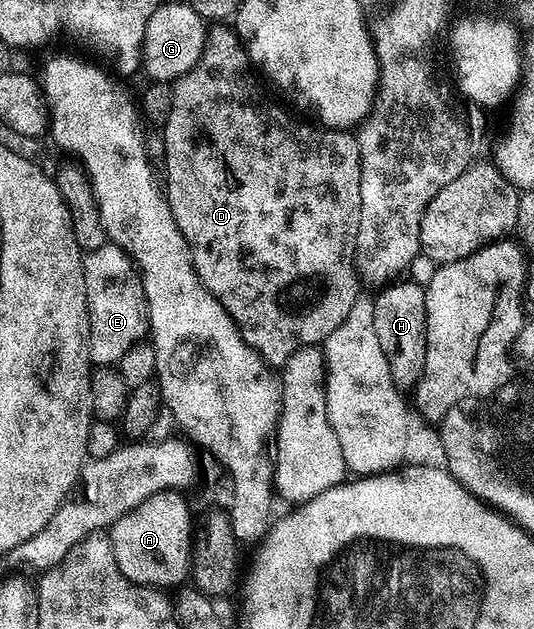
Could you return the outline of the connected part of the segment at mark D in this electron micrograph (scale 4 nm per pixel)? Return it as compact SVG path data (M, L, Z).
M215 26L207 33L207 41L201 50L201 58L197 58L197 62L192 68L174 81L173 87L173 110L169 110L169 118L161 126L163 132L163 160L167 163L167 184L165 180L165 195L167 205L171 208L173 218L177 222L177 226L181 230L181 234L185 238L185 242L191 251L191 264L195 268L195 273L201 278L201 282L209 290L209 294L213 294L213 298L217 298L217 302L221 302L223 309L235 319L235 324L243 333L243 340L246 341L251 348L256 348L260 356L272 366L282 366L299 348L309 348L312 346L322 345L329 334L333 334L333 330L337 330L337 326L341 326L341 322L345 322L345 314L349 314L349 310L353 307L353 302L361 295L361 281L359 274L355 270L355 243L357 242L357 234L359 233L359 223L361 222L361 166L359 165L359 141L350 131L340 130L338 128L329 128L320 126L318 123L306 124L303 120L294 120L285 109L279 104L274 104L269 97L263 93L263 88L259 85L260 77L257 75L256 69L253 67L251 60L247 57L247 47L243 45L239 39L238 32L231 26Z

